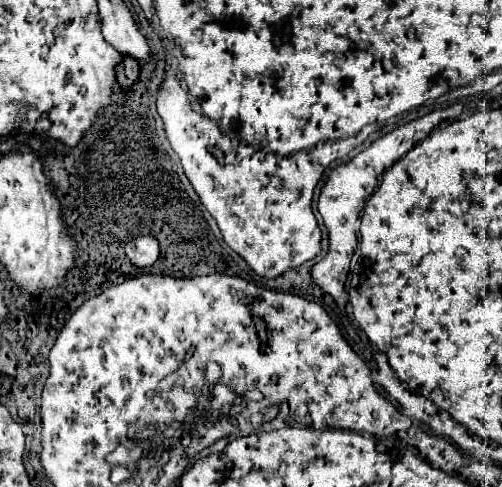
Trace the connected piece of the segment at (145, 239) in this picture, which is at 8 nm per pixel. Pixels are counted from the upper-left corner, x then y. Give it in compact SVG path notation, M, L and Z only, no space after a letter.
M141 236L125 244L125 254L129 262L137 268L153 266L159 258L159 242L153 236Z

